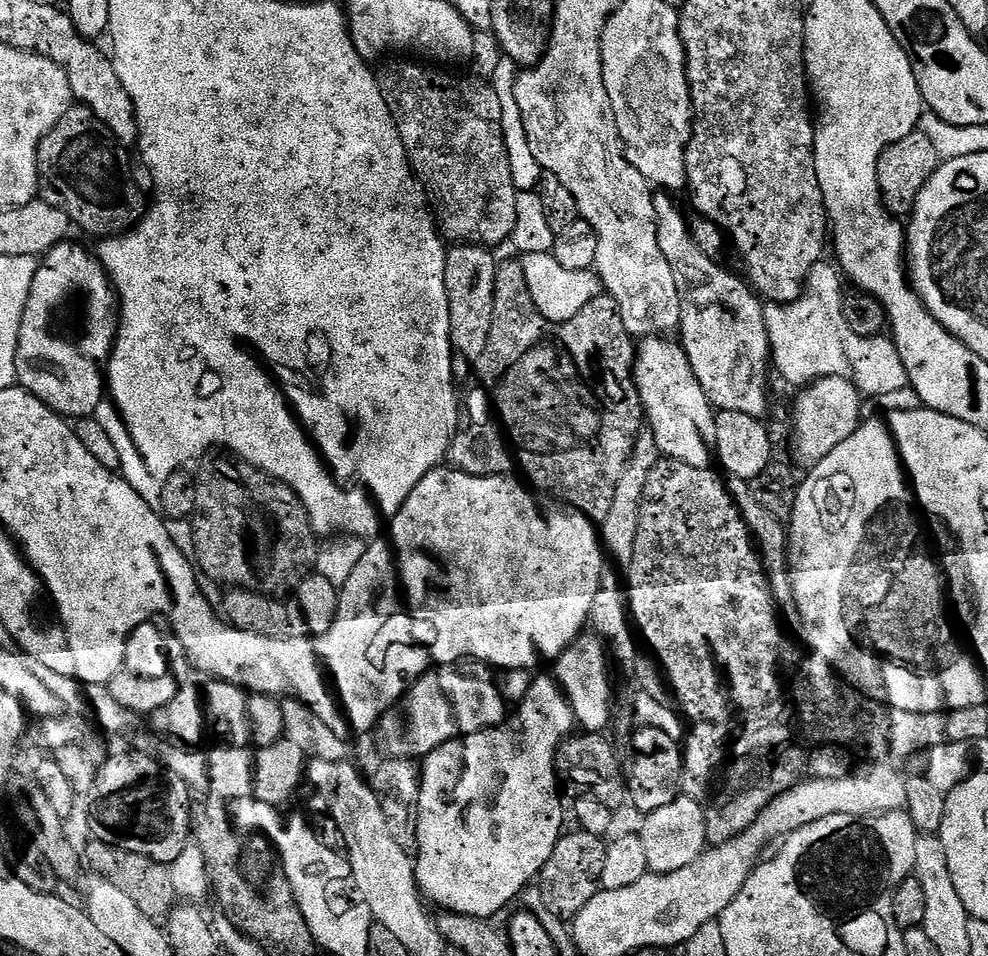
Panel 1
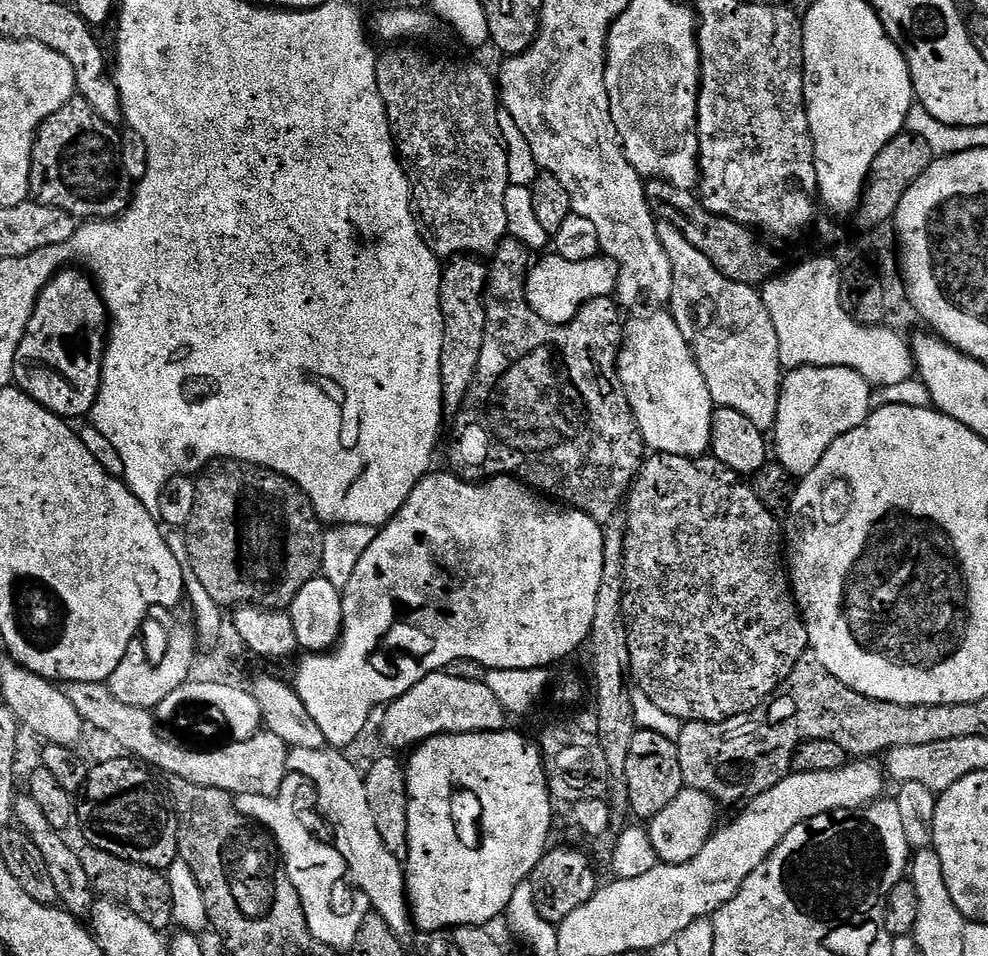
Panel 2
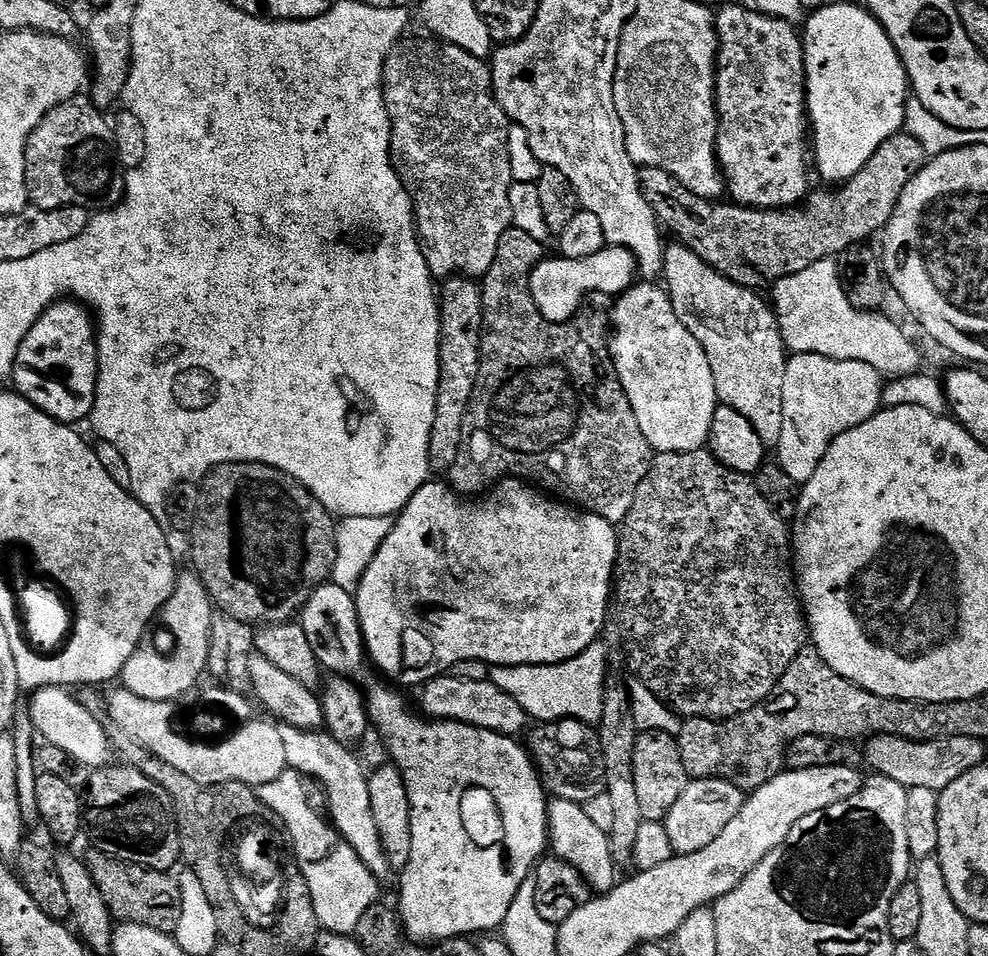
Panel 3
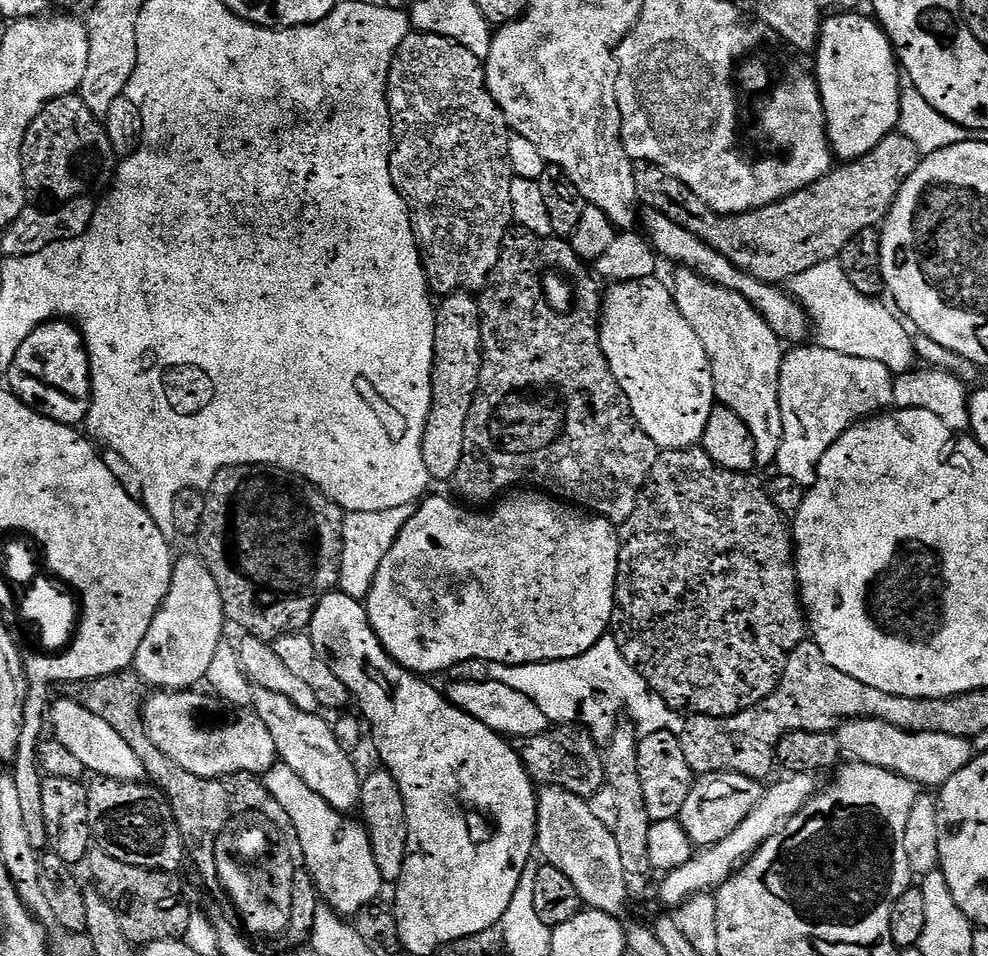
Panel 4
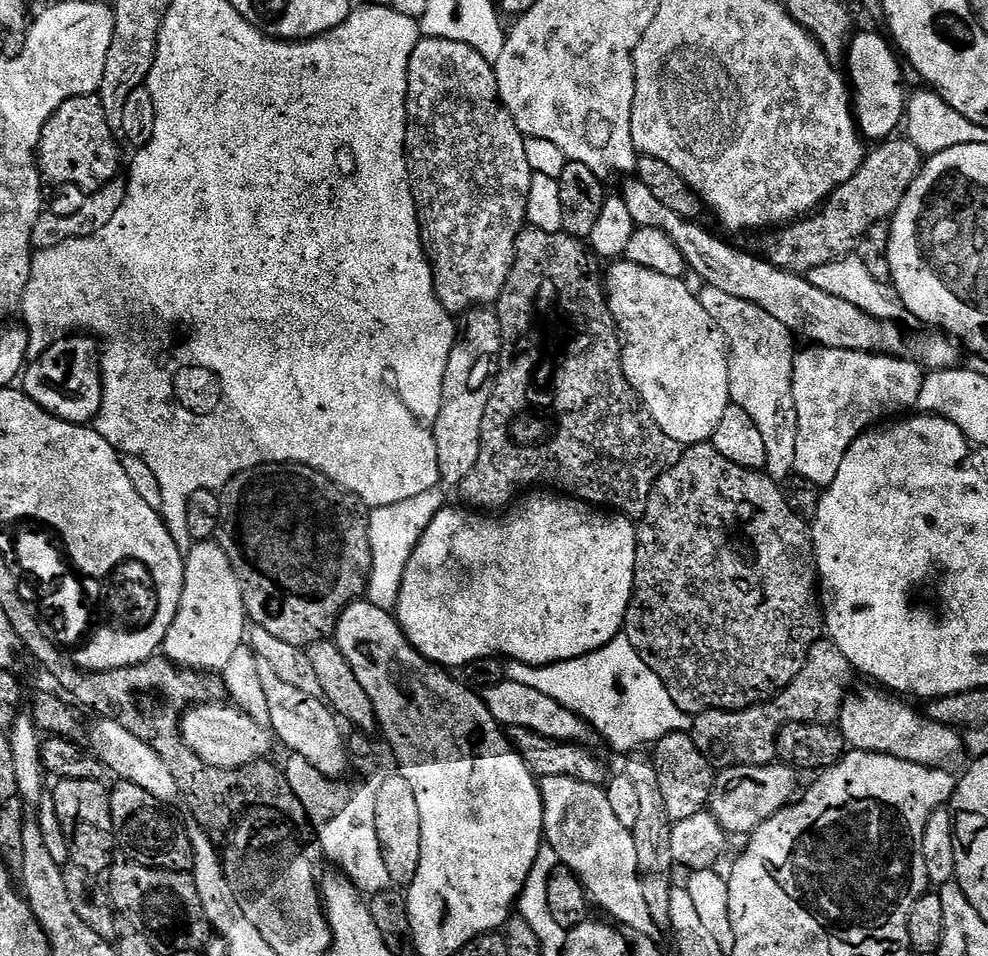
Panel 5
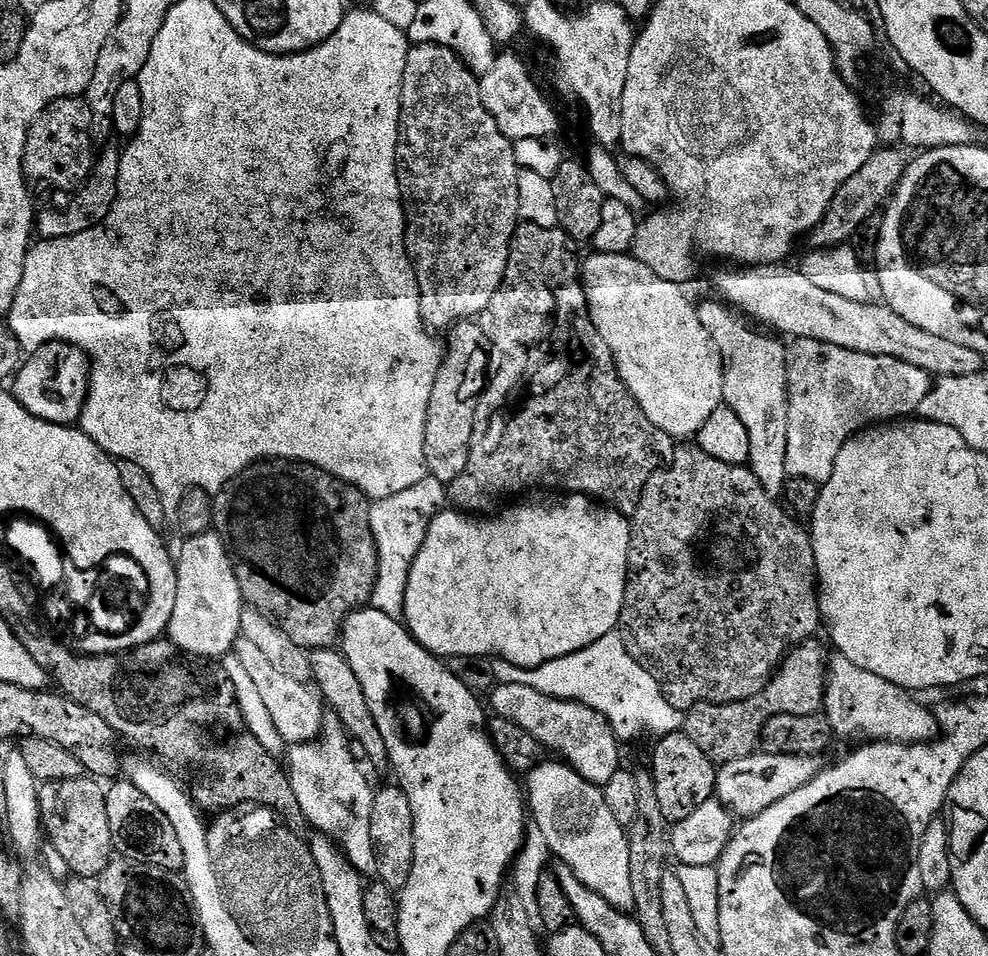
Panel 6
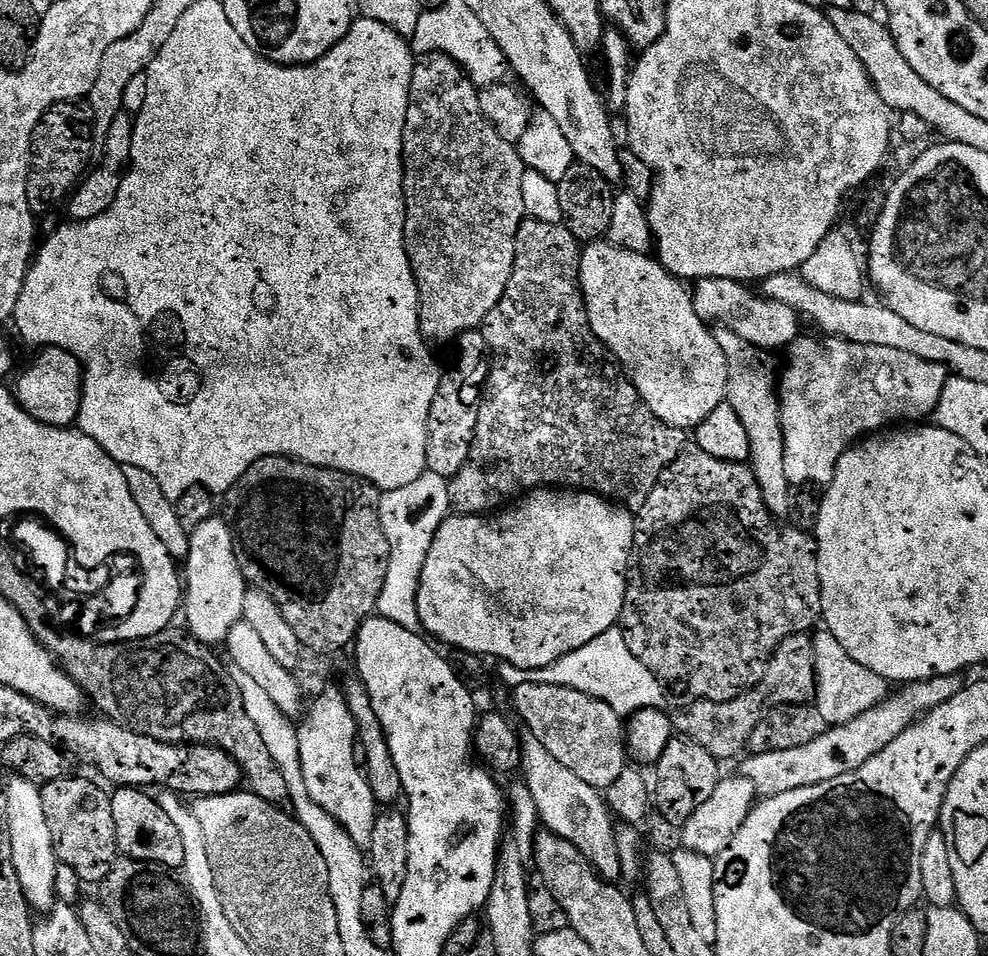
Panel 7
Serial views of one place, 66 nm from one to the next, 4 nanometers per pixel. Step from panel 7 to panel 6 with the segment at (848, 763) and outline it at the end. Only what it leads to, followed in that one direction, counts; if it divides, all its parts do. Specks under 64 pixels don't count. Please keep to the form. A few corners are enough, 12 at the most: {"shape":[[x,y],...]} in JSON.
{"shape":[[769,752],[719,765],[715,795],[751,818],[822,771]]}

